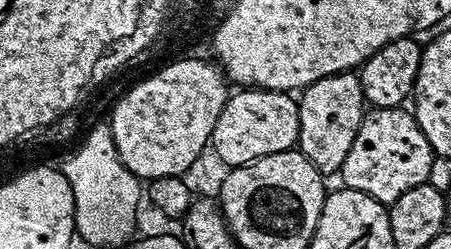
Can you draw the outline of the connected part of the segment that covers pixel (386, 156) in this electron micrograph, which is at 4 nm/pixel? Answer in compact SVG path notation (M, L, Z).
M374 108L368 109L361 120L359 133L353 139L352 145L345 156L341 158L341 182L349 189L359 190L369 197L375 198L383 205L393 204L400 194L413 189L417 185L426 183L432 176L433 160L435 153L433 147L427 141L421 127L417 124L417 118L412 111L399 108Z

